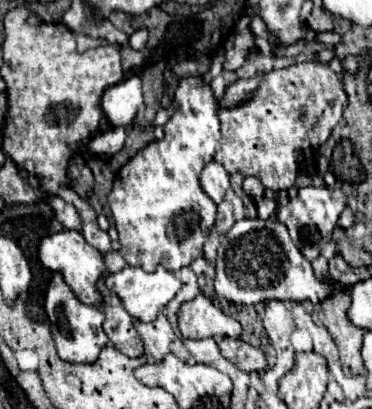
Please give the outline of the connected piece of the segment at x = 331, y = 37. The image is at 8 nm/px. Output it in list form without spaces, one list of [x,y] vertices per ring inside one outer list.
[[[318,32],[316,34],[316,42],[320,42],[320,44],[324,44],[326,48],[334,48],[336,44],[340,44],[340,36],[334,32]]]

